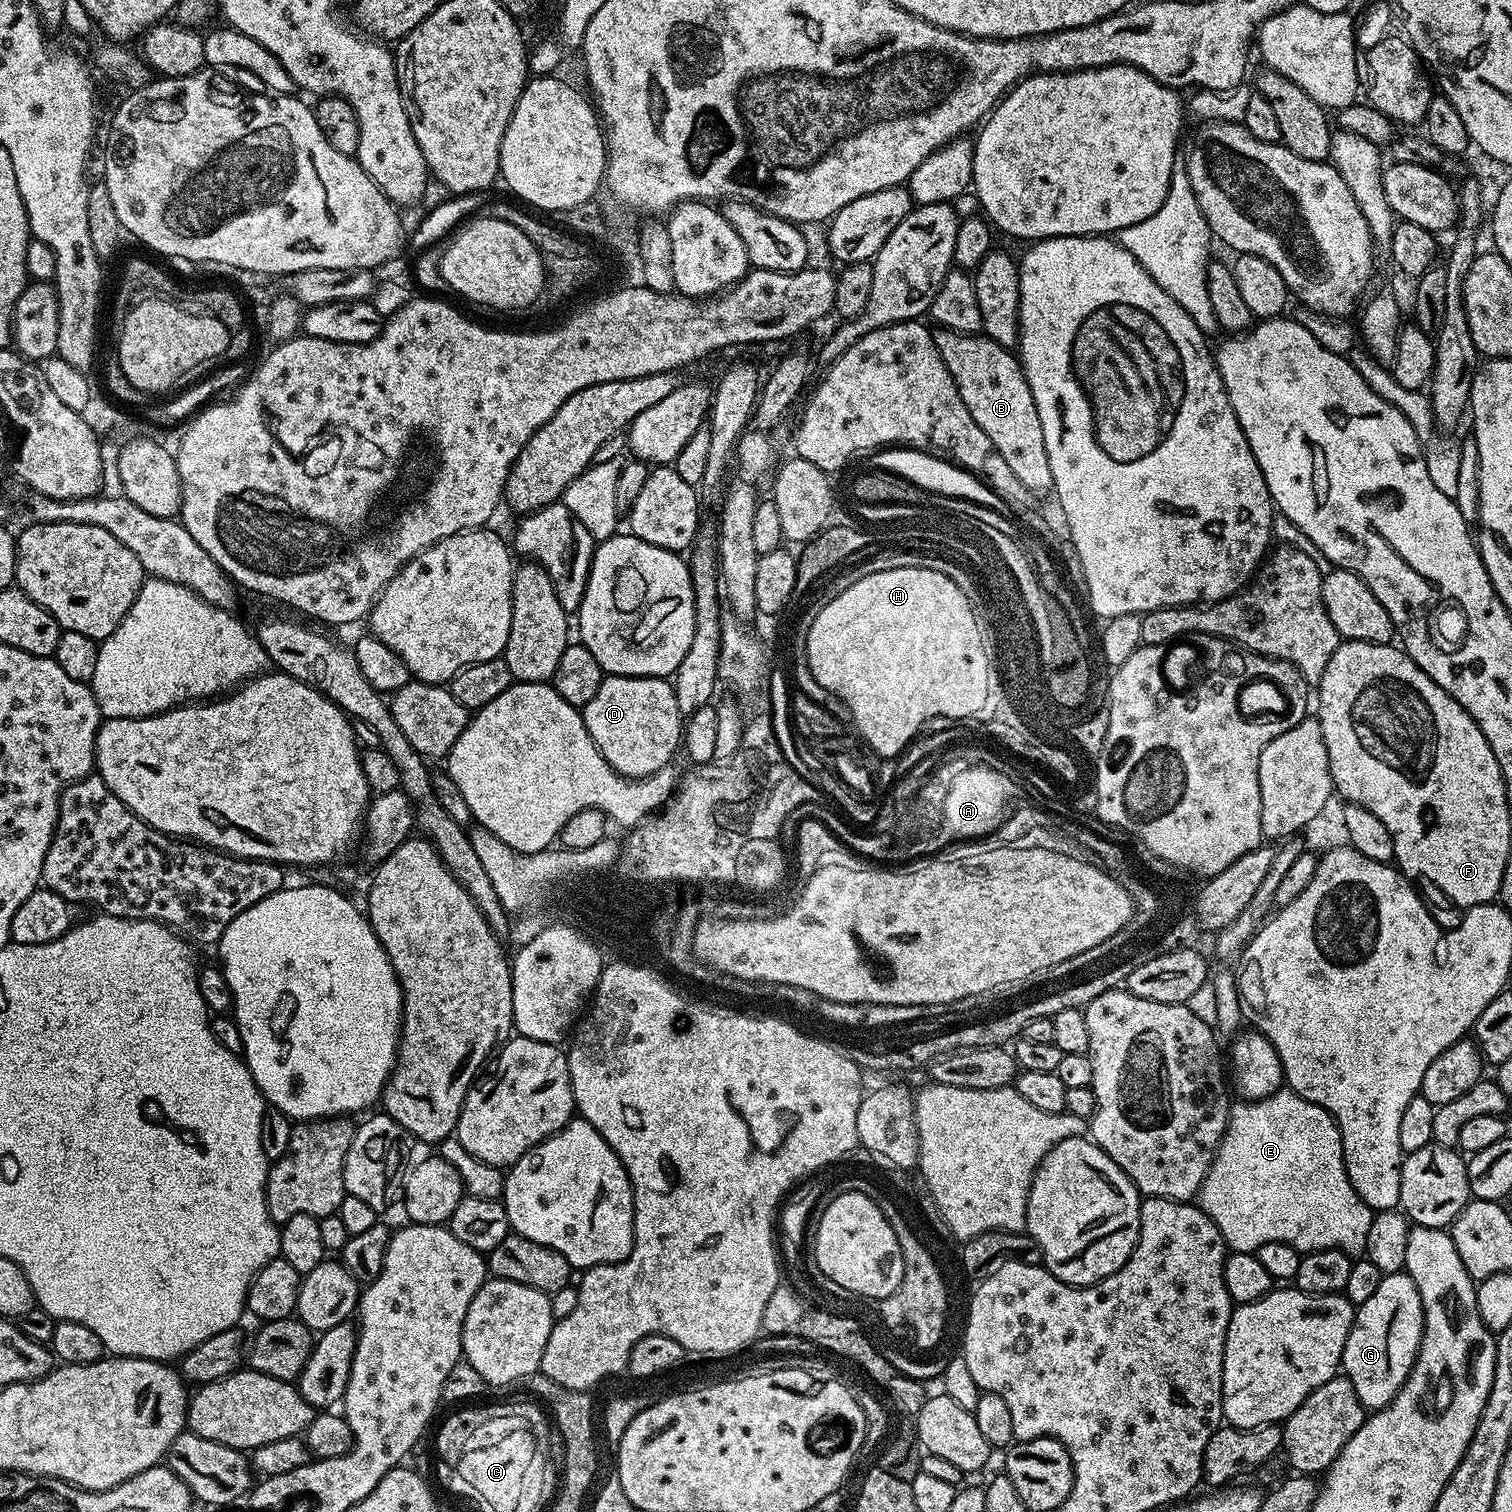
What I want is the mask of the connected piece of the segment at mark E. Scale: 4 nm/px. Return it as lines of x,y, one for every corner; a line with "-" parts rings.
1287,1086
1281,1087
1279,1091
1261,1100
1241,1099
1237,1103
1233,1103
1228,1109
1228,1125
1224,1131
1224,1137
1218,1146
1214,1162
1202,1182
1198,1197
1198,1206
1212,1219
1214,1226
1218,1226
1224,1243
1228,1245
1229,1249
1234,1252
1251,1252
1254,1254
1259,1248
1266,1246
1266,1242
1286,1242
1302,1254
1314,1250
1330,1250
1331,1248
1337,1248
1349,1254
1363,1253
1366,1246
1366,1234
1370,1234
1370,1222
1374,1212
1373,1209
1366,1206
1366,1202
1362,1202
1362,1198
1356,1193
1350,1182
1344,1161
1340,1127
1336,1124
1336,1119
1322,1106
1302,1098

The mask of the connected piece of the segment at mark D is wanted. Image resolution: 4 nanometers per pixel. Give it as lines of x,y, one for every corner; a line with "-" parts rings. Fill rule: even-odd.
605,675
598,694
582,710
586,730
598,746
602,758
618,774
629,780
641,780
644,776
669,767
673,763
672,755
678,752
682,744
682,715
678,710
673,685
659,676
609,676

